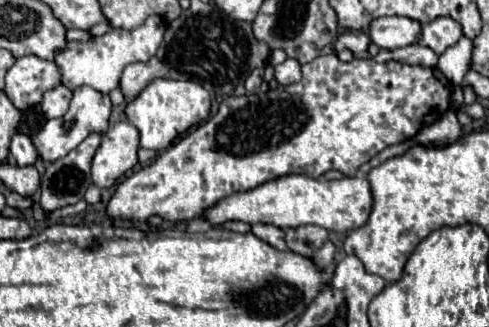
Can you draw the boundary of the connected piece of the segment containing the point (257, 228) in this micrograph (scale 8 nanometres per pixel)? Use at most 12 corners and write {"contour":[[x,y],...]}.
{"contour":[[253,224],[251,232],[273,248],[287,250],[285,232],[271,224]]}

